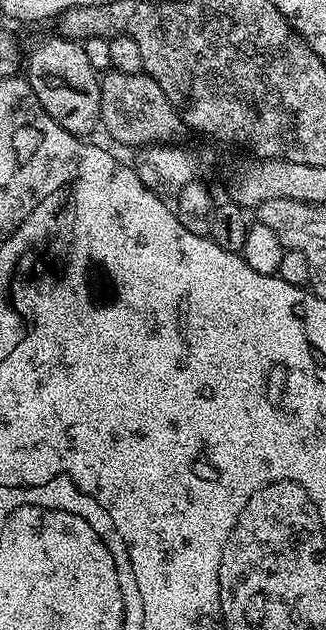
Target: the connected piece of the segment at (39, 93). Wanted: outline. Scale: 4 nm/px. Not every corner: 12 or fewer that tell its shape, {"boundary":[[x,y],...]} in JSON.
{"boundary":[[45,38],[23,62],[39,104],[89,136],[101,83],[80,41]]}

